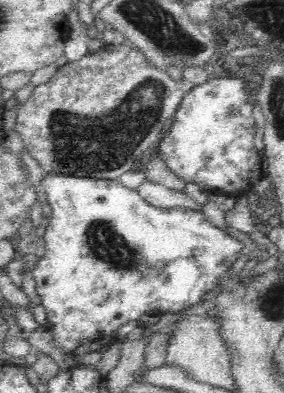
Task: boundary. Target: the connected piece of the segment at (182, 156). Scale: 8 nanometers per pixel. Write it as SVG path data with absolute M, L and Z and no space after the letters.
M215 78L207 83L196 85L182 99L177 111L169 122L169 131L158 143L158 158L166 163L166 169L185 183L197 183L201 191L221 193L236 198L247 193L249 189L265 176L261 167L261 155L255 146L257 128L254 123L253 104L254 93L247 88L241 78Z

